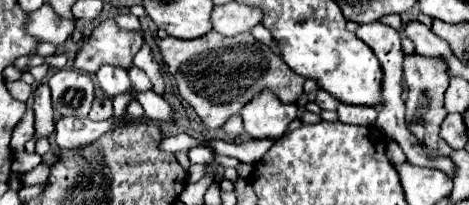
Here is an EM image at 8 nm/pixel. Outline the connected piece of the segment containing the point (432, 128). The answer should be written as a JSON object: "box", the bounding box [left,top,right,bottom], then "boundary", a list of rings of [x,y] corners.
{"box":[404,54,452,154],"boundary":[[[412,54],[404,60],[404,82],[408,86],[408,100],[406,100],[406,122],[412,134],[416,134],[424,148],[430,154],[450,154],[452,148],[440,138],[440,124],[446,118],[444,110],[444,92],[448,88],[450,78],[440,70],[440,62],[432,62],[432,58],[420,58],[418,54]]]}

